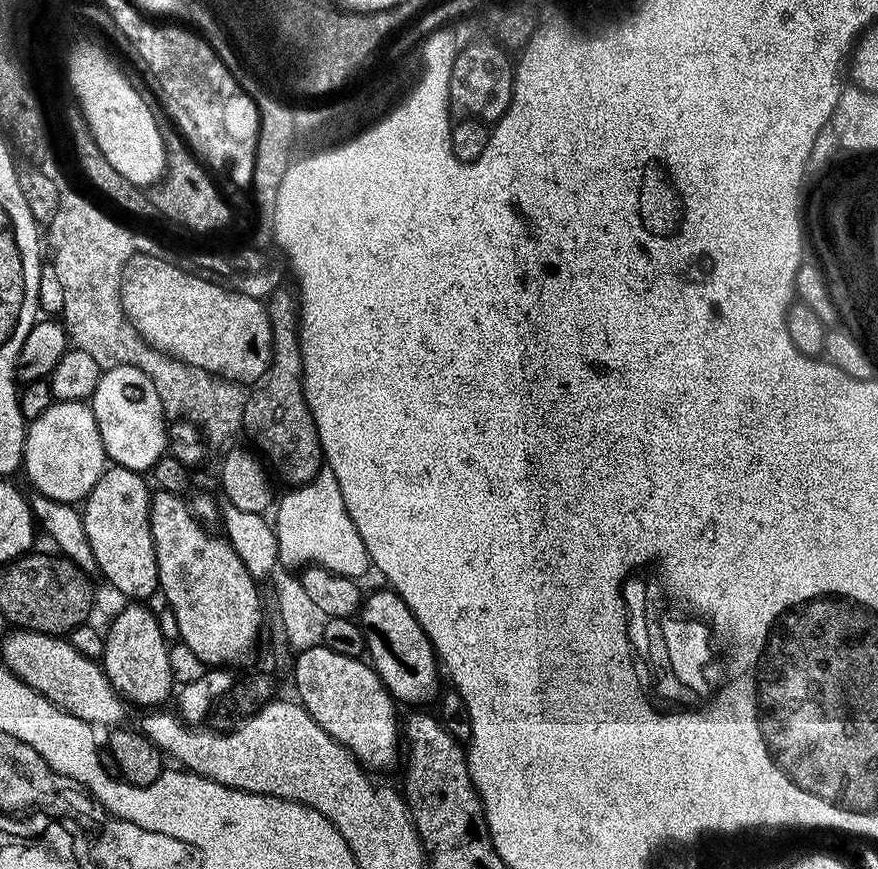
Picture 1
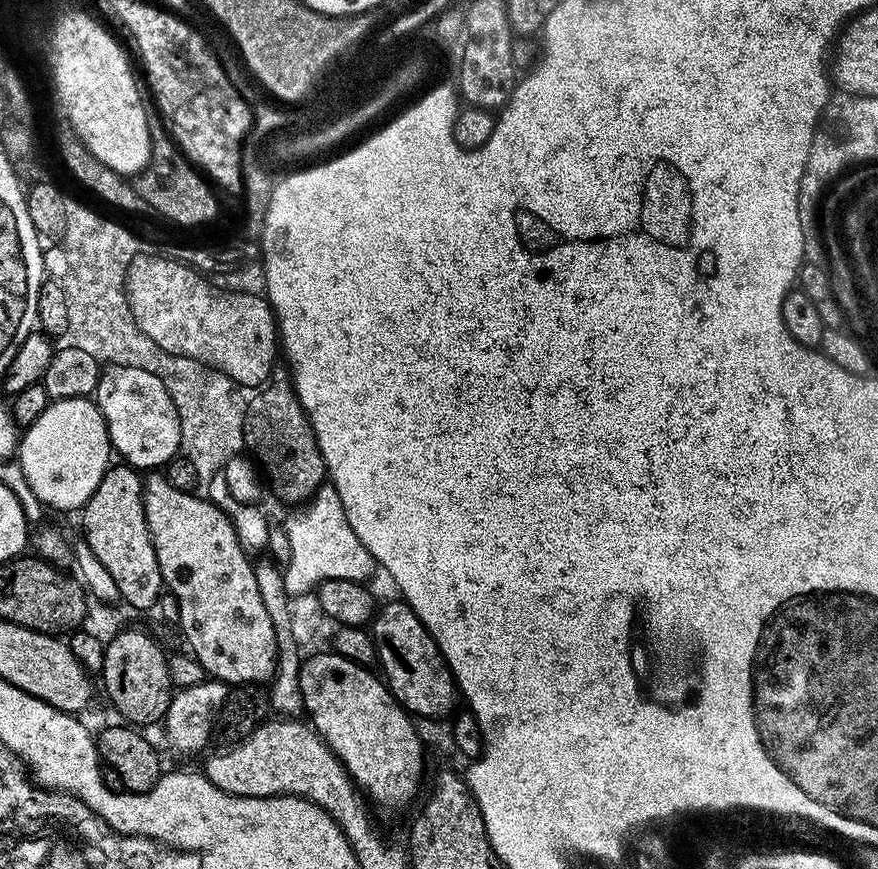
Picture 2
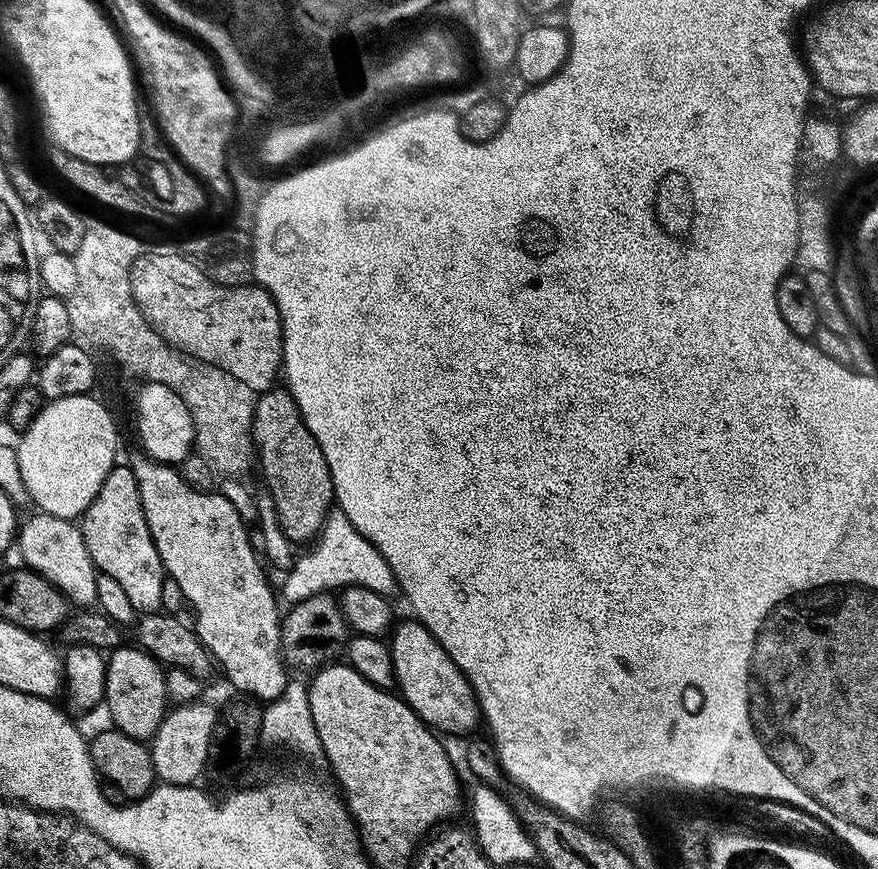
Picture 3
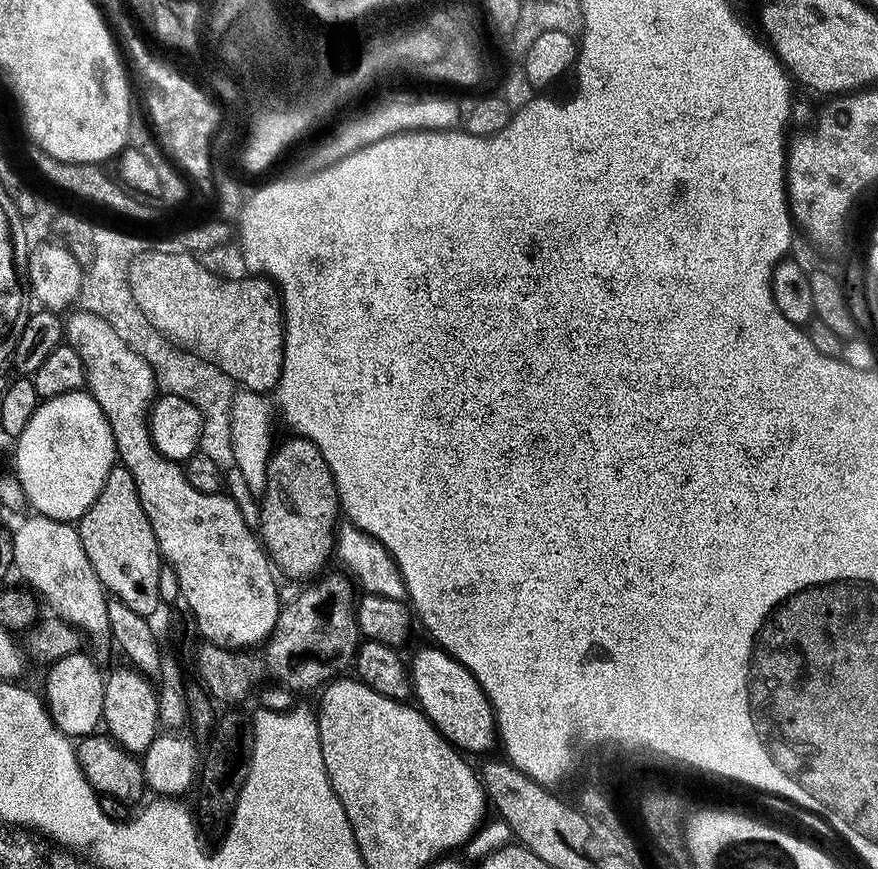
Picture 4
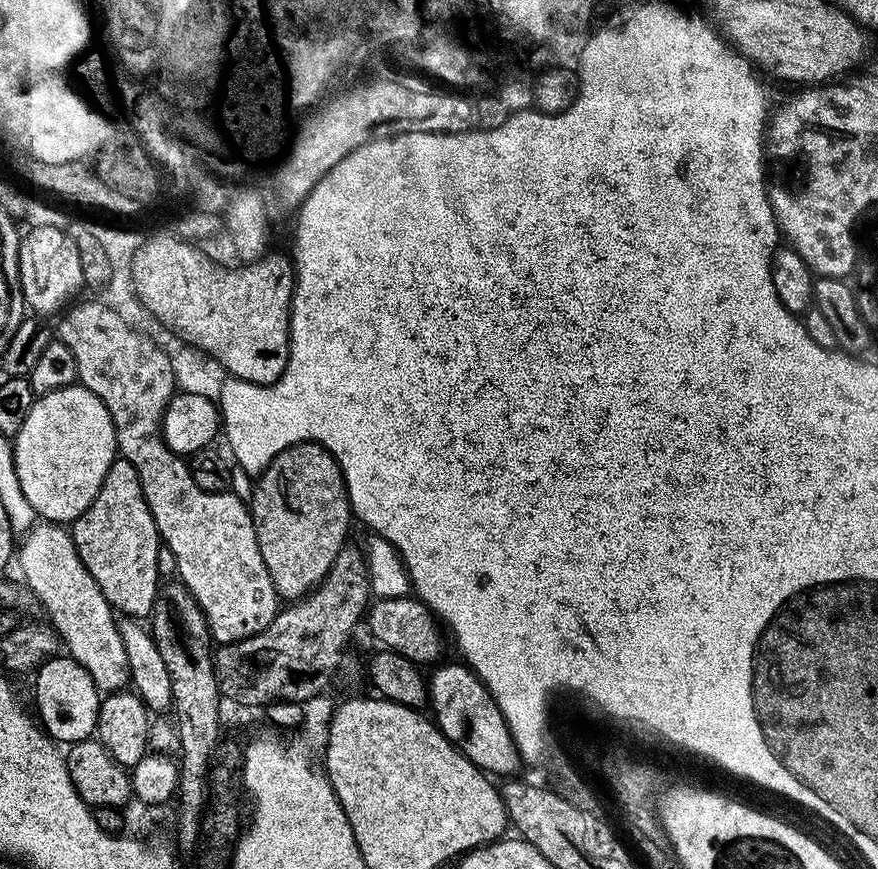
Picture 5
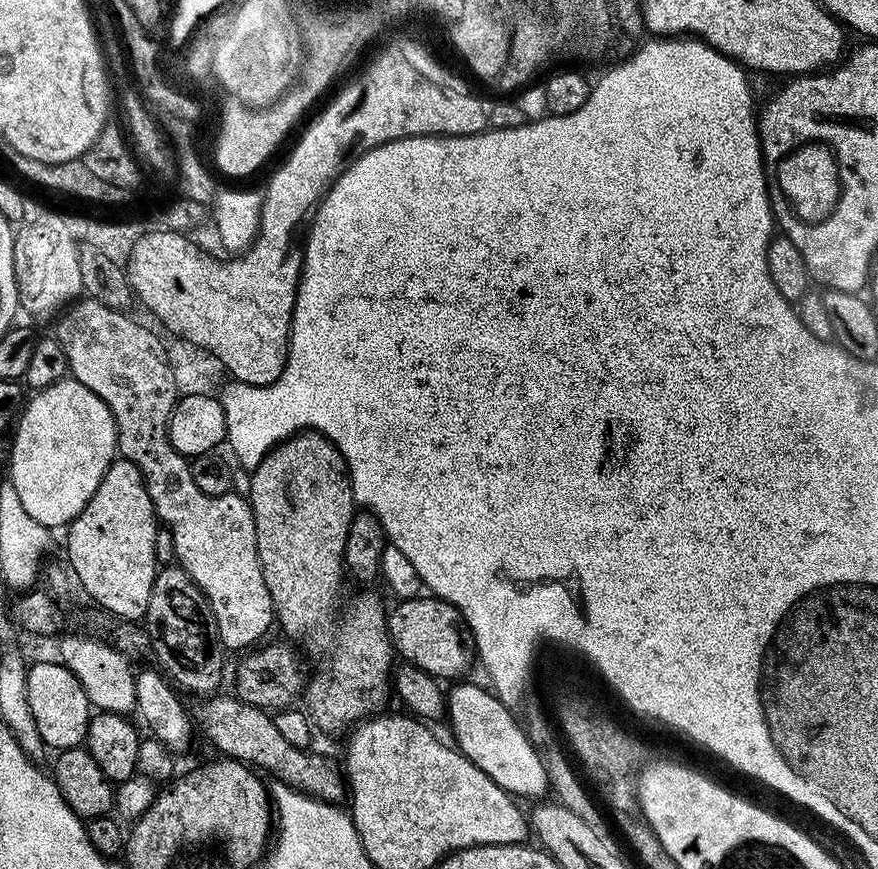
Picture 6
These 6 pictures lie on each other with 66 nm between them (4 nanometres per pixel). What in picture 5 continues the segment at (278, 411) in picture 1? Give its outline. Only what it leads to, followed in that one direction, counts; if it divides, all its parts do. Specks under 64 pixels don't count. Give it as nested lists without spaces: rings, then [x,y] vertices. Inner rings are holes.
[[[292,444],[270,461],[255,484],[250,511],[258,538],[258,550],[262,550],[262,562],[266,562],[277,597],[284,602],[299,601],[307,597],[316,585],[327,580],[340,549],[345,547],[348,523],[354,520],[340,464],[321,444]]]

